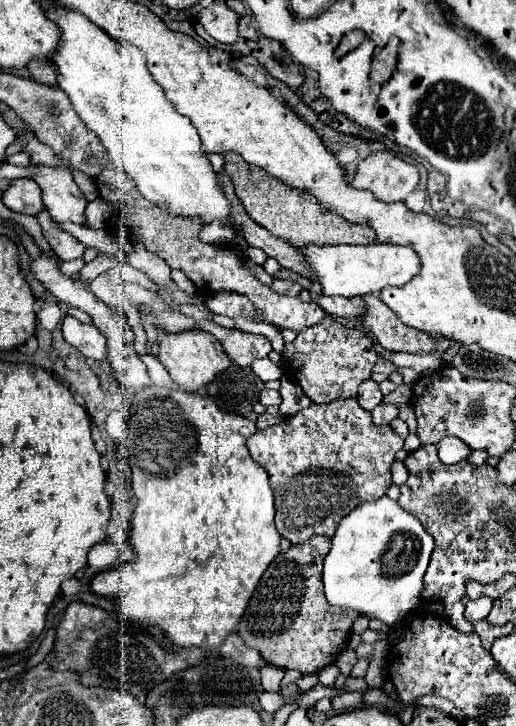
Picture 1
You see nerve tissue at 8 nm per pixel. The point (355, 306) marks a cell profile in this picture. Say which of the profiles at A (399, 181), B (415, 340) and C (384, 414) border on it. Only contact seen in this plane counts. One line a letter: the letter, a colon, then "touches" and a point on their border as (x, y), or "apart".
A: apart
B: touches (365, 308)
C: apart

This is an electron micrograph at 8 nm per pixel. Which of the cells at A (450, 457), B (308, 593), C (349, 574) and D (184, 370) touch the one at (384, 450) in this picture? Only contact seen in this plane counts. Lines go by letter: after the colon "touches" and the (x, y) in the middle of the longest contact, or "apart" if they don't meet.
A: apart
B: touches (311, 536)
C: touches (354, 508)
D: apart

